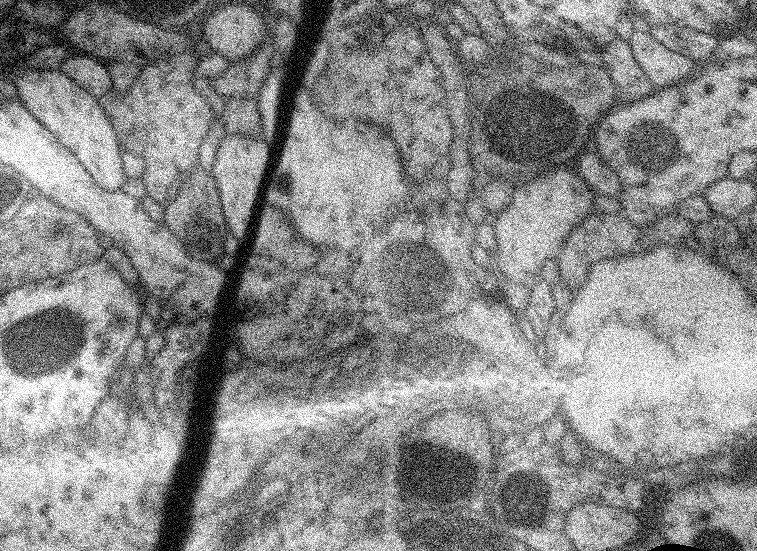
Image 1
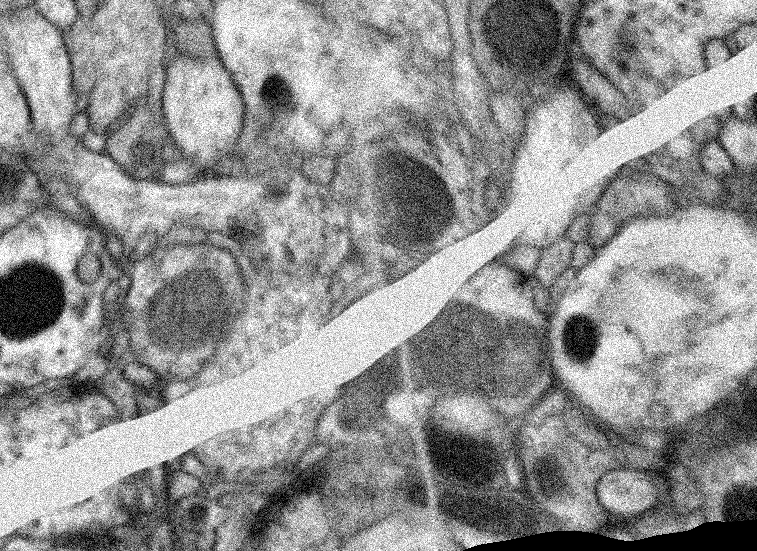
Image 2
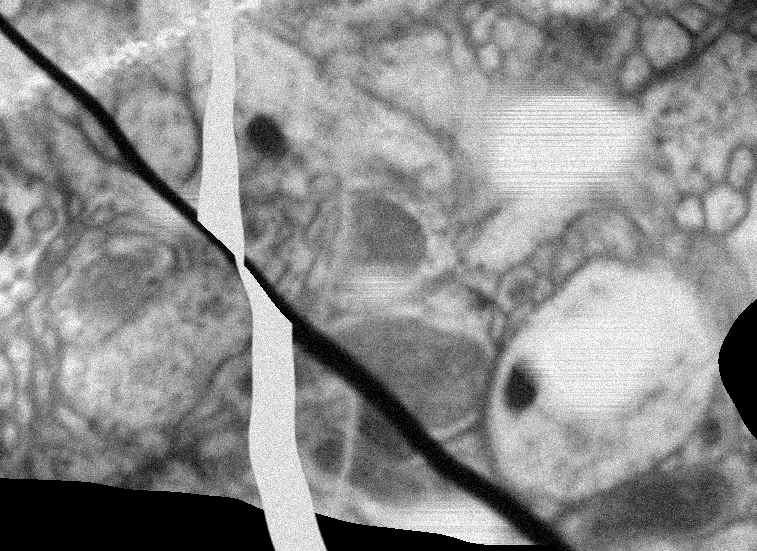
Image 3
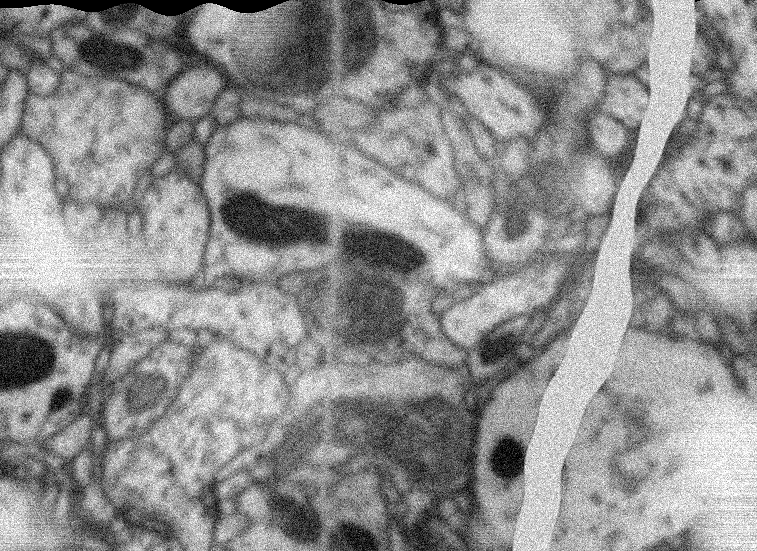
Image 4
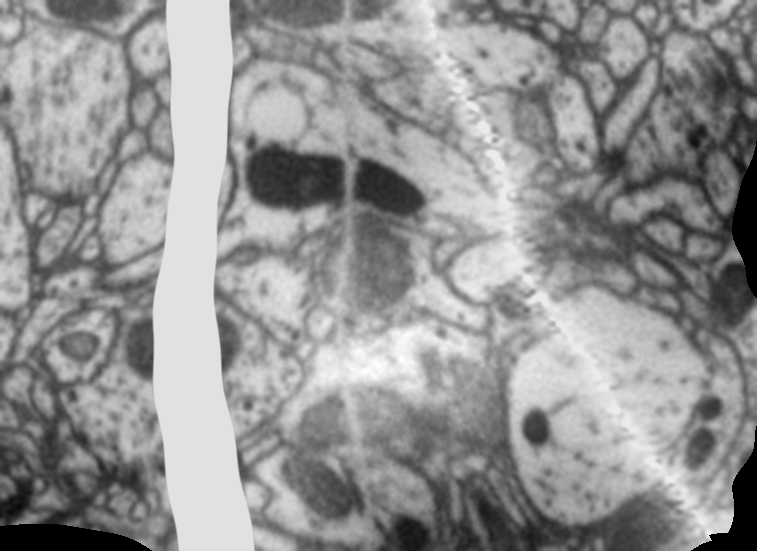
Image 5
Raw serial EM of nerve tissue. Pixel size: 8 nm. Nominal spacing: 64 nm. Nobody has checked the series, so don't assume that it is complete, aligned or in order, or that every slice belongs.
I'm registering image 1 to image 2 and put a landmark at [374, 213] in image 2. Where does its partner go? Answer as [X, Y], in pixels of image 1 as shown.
[384, 294]

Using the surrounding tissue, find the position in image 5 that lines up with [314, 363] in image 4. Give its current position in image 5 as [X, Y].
[324, 341]

